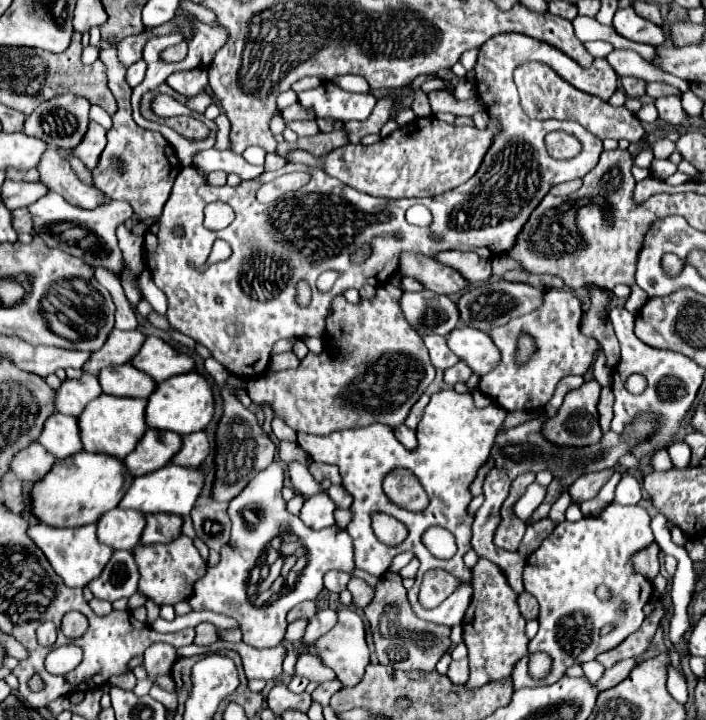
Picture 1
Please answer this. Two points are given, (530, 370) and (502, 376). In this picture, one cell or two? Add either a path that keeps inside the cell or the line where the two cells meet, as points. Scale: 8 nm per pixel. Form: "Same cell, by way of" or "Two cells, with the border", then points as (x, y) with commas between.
Same cell, by way of (504, 377)

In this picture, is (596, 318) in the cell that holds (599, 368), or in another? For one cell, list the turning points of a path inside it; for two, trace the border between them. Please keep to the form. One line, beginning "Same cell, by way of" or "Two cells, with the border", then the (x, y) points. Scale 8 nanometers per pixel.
Two cells, with the border (600, 350), (603, 351), (603, 353), (605, 354), (606, 366), (609, 369), (612, 369), (613, 371)

